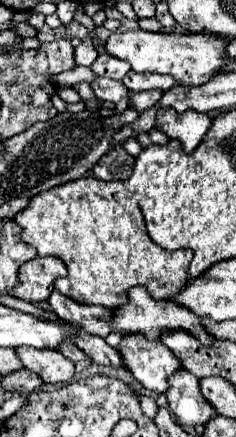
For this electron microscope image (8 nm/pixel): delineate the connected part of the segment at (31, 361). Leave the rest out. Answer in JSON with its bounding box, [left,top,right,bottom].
[16,346,74,384]

